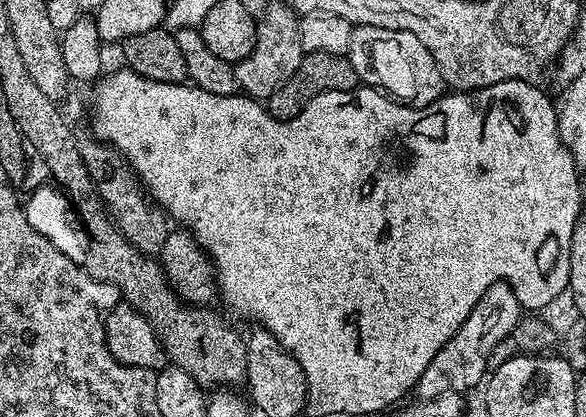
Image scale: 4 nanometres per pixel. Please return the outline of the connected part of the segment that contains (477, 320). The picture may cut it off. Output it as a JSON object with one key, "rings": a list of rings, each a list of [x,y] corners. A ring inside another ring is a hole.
{"rings":[[[497,281],[491,287],[487,287],[487,291],[483,291],[483,299],[479,299],[479,303],[475,303],[475,307],[471,307],[471,315],[467,315],[467,319],[463,319],[459,331],[455,331],[455,335],[451,335],[451,339],[447,339],[447,343],[442,349],[435,351],[435,359],[431,359],[431,363],[427,363],[427,371],[423,371],[423,375],[419,375],[415,386],[416,396],[420,400],[426,401],[435,399],[435,395],[443,395],[443,391],[455,391],[465,395],[468,394],[468,389],[475,388],[477,384],[480,386],[490,368],[489,356],[491,351],[495,351],[495,343],[499,343],[508,333],[512,333],[513,328],[521,320],[523,316],[521,305],[523,305],[522,298],[518,297],[512,285],[505,281]]]}

